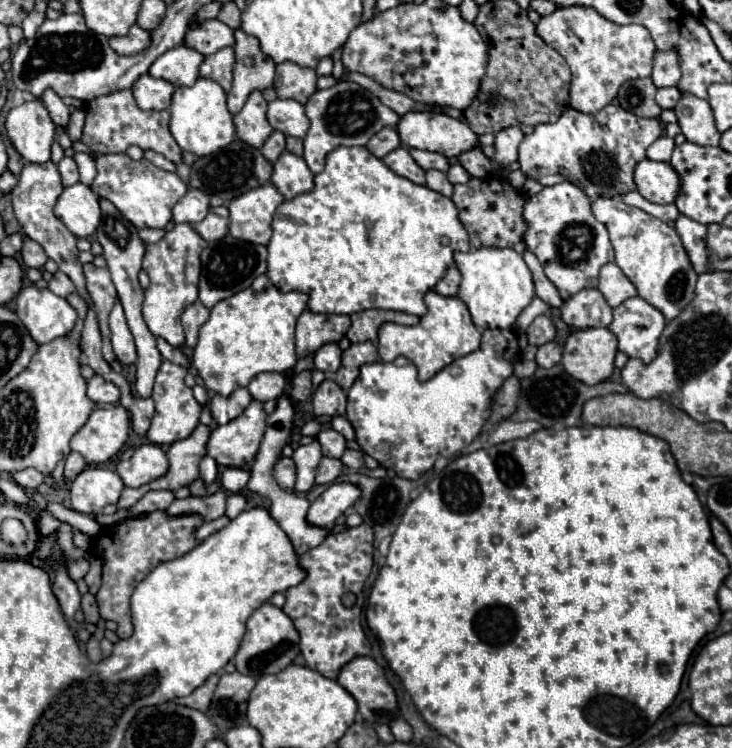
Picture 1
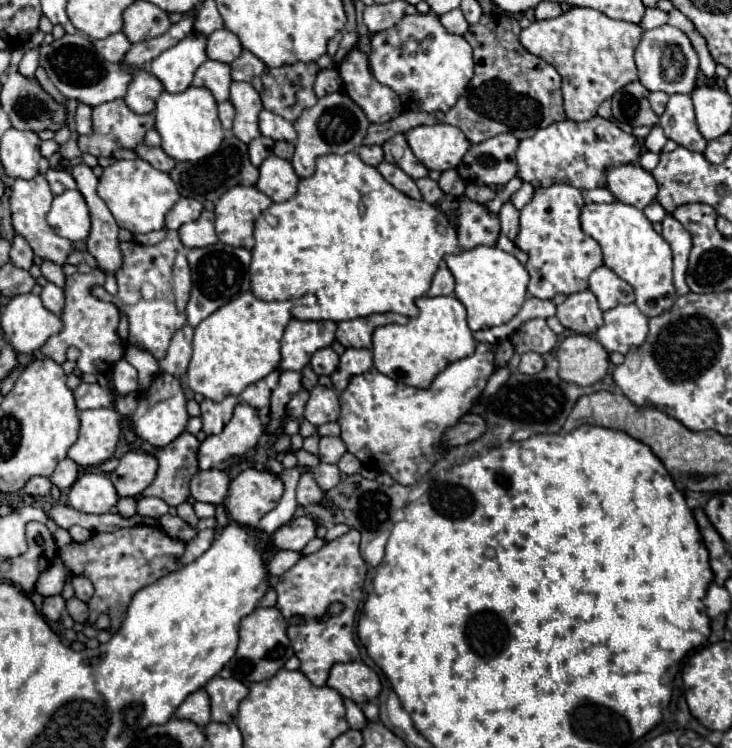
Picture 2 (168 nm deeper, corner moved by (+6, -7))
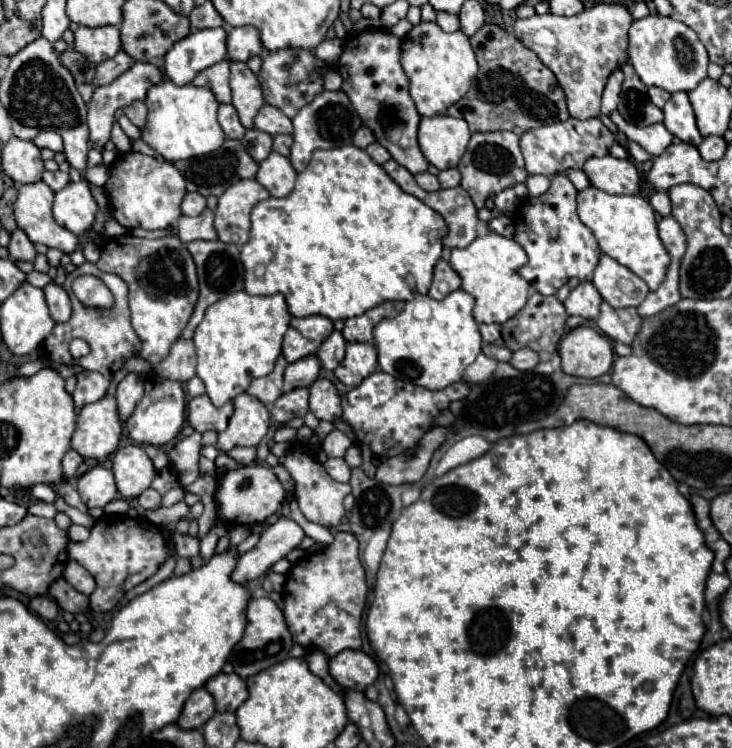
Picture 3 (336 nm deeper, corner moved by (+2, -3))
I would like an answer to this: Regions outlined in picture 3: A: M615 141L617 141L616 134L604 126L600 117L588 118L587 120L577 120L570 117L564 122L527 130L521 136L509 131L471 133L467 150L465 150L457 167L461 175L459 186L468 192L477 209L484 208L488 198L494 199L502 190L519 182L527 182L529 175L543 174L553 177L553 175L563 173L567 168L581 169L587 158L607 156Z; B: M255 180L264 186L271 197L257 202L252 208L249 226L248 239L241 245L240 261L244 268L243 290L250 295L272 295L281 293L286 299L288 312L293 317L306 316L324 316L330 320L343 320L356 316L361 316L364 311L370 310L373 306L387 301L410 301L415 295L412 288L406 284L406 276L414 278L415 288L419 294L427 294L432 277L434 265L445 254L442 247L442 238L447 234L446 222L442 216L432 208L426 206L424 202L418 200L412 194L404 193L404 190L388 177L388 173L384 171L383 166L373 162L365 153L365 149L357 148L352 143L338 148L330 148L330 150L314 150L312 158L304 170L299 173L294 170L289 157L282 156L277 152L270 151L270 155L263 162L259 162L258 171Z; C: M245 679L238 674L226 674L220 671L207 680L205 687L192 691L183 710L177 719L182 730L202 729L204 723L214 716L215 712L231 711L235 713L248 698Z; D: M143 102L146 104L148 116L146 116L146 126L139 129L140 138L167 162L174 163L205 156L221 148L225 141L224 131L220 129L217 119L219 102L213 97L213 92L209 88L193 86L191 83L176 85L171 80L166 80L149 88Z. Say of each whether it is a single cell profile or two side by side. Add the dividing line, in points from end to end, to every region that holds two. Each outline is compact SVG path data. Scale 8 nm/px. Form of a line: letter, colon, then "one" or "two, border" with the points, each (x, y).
A: two, border (519, 136), (518, 144), (528, 175)
B: two, border (297, 173), (294, 185), (286, 195), (271, 197)
C: two, border (205, 687), (213, 699), (216, 711)
D: one

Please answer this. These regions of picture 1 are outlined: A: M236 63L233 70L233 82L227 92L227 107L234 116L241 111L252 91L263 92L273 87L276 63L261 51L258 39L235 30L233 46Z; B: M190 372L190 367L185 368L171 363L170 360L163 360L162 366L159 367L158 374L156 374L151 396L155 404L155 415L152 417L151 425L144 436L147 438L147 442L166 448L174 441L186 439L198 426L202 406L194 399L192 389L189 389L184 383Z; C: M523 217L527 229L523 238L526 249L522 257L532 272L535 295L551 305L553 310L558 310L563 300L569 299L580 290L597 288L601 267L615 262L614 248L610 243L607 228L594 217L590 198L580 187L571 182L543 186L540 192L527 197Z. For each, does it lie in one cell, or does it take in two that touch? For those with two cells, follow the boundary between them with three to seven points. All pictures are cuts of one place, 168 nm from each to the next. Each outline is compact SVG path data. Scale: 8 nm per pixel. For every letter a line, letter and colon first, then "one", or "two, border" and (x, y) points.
A: one
B: one
C: two, border (526, 248), (539, 261), (544, 275), (555, 286), (562, 300)

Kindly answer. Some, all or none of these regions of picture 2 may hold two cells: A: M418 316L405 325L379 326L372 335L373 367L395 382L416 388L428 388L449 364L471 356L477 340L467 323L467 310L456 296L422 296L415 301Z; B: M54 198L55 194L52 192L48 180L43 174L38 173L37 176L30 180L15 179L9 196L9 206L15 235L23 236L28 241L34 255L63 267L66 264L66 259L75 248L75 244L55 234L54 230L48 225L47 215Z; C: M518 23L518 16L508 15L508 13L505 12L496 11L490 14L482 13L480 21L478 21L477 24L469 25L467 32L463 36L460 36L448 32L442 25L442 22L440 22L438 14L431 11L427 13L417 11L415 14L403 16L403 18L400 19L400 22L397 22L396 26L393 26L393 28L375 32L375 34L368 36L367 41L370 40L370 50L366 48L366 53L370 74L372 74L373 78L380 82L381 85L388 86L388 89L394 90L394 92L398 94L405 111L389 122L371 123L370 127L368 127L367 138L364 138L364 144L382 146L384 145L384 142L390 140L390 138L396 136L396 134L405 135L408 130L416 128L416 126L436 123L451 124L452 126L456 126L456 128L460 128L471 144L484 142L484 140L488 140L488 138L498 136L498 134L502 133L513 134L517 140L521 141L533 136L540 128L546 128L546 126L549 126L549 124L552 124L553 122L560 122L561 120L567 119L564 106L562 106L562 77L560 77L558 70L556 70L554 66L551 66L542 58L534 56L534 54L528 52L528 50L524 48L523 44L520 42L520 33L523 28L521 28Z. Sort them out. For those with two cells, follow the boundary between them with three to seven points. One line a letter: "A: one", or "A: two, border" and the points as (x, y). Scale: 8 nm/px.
A: one
B: one
C: two, border (462, 37), (472, 50), (473, 76), (456, 103), (446, 111), (405, 111)

